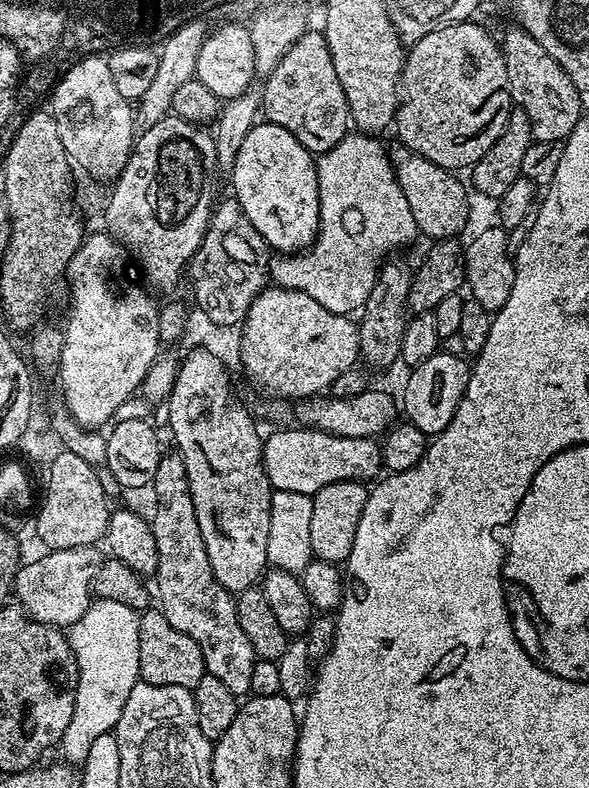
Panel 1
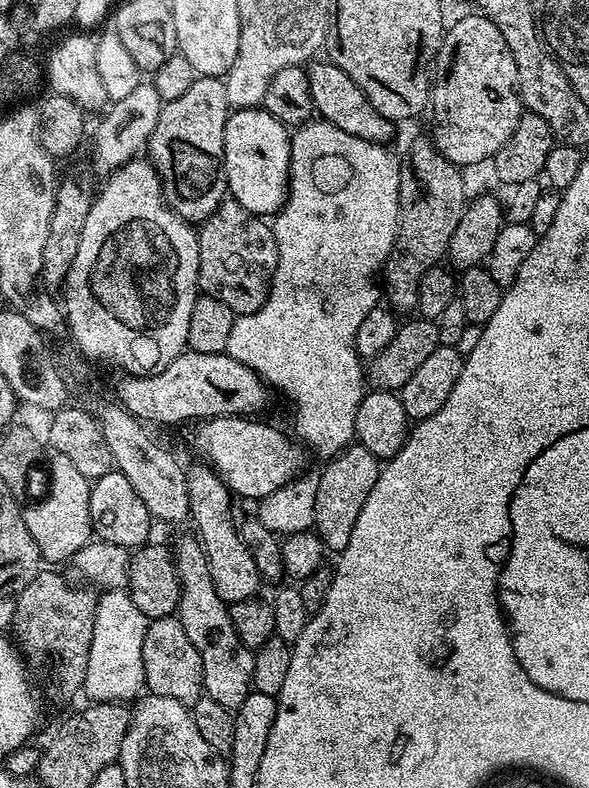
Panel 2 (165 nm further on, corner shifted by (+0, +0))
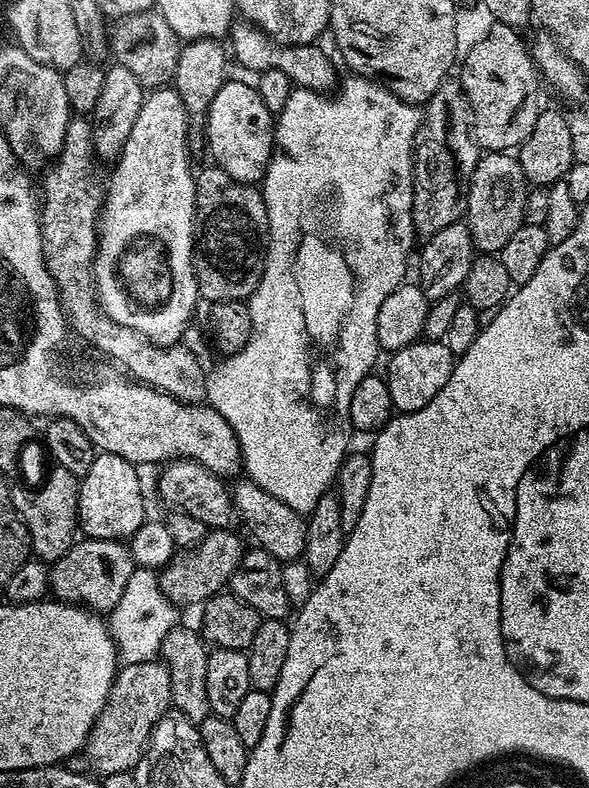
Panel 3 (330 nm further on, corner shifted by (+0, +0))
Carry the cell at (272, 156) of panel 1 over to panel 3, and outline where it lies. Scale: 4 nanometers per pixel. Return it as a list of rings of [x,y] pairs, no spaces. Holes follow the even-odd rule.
[[[229,78],[222,90],[214,94],[206,117],[208,124],[208,152],[213,156],[215,167],[230,178],[243,184],[259,185],[266,174],[266,166],[272,153],[274,113],[262,102],[258,90],[248,81]]]

